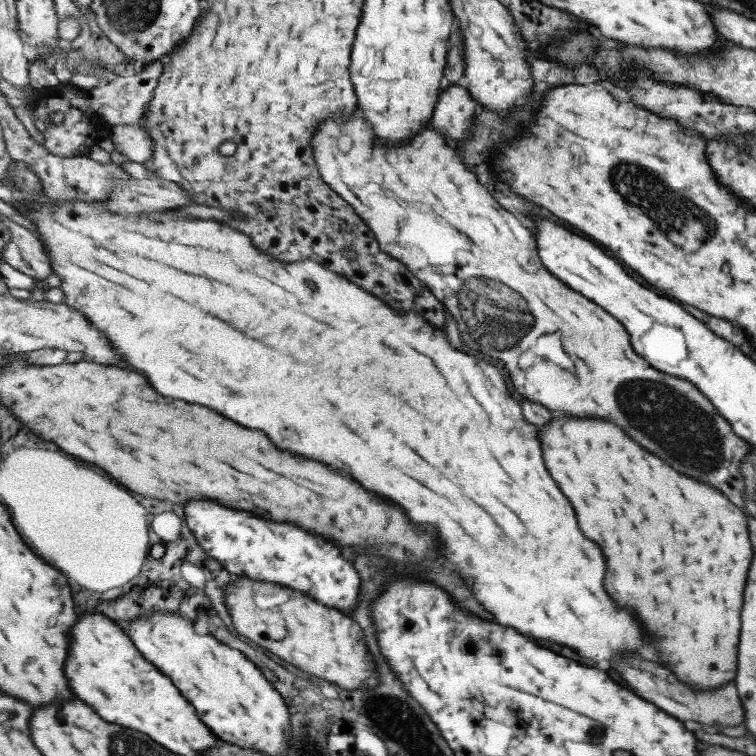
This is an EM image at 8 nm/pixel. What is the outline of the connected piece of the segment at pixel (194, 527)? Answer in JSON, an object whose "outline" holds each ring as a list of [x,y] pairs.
{"outline":[[[215,500],[187,502],[185,512],[185,520],[199,544],[234,576],[279,583],[342,612],[351,613],[358,608],[363,577],[357,568],[349,566],[341,548],[333,548],[325,538],[313,536],[297,524],[271,522],[245,510],[227,508]]]}

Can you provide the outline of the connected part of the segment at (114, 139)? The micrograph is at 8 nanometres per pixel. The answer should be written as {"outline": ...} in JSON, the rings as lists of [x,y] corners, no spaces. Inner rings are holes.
{"outline":[[[110,125],[110,139],[114,151],[127,156],[129,161],[143,164],[153,156],[151,136],[138,126]]]}

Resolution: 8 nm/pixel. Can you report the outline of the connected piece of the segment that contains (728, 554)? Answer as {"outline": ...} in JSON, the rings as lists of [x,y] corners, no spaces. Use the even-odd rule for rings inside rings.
{"outline":[[[555,412],[555,418],[539,431],[551,476],[555,476],[559,488],[571,496],[583,532],[587,532],[607,556],[607,592],[611,592],[619,604],[627,604],[637,612],[653,636],[663,662],[681,682],[689,686],[695,684],[695,688],[701,690],[729,682],[735,676],[741,592],[753,550],[747,534],[747,516],[719,490],[677,474],[663,460],[631,442],[631,438],[611,422],[597,418],[579,420],[565,412]]]}

